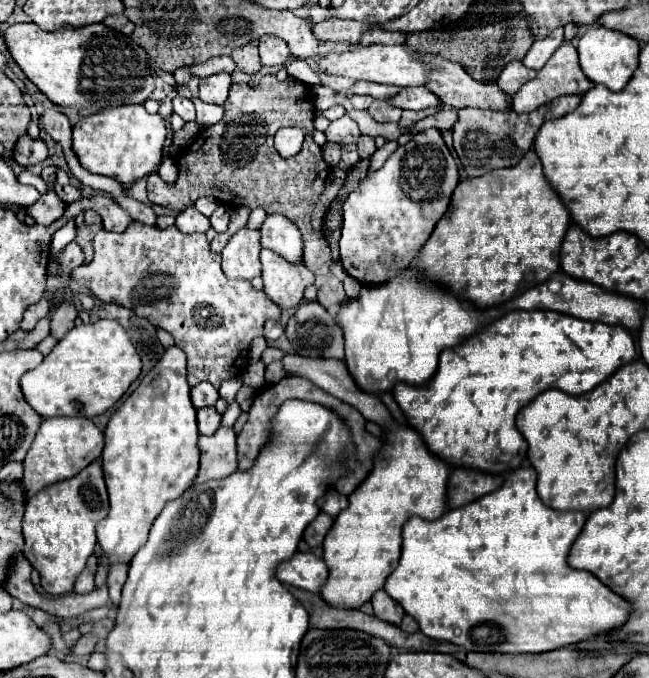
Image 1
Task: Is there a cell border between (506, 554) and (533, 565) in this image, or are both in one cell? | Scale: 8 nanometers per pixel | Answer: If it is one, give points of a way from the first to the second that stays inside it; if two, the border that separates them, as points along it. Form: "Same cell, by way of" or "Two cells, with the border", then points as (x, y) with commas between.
Same cell, by way of (520, 559)

